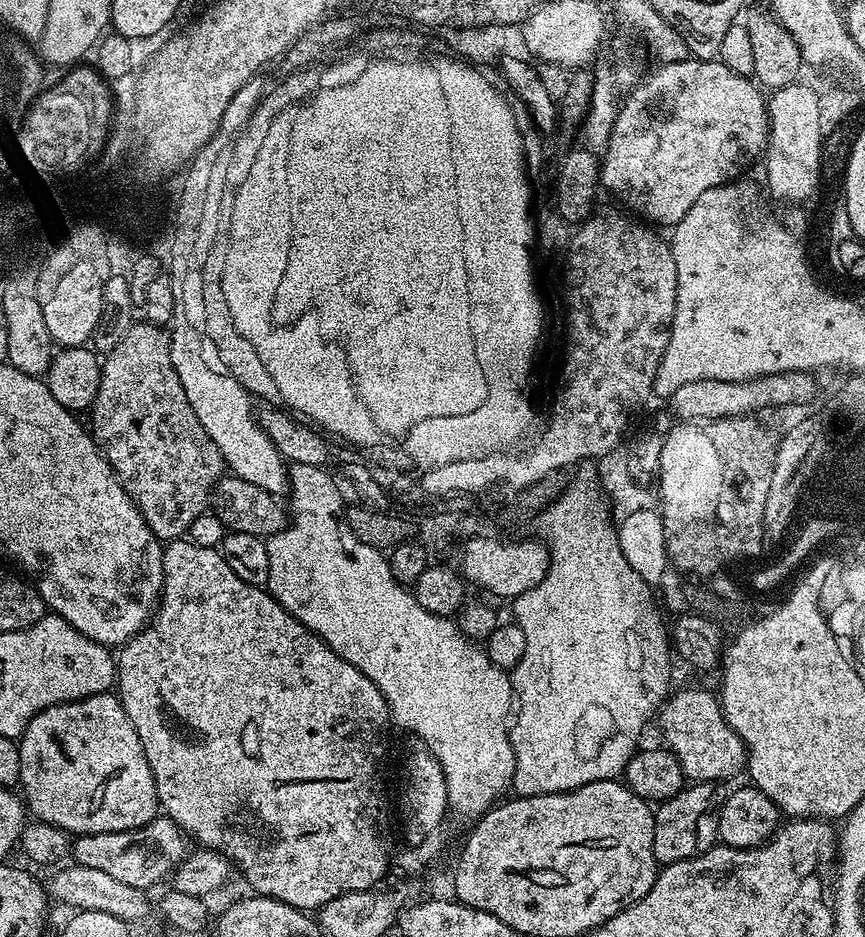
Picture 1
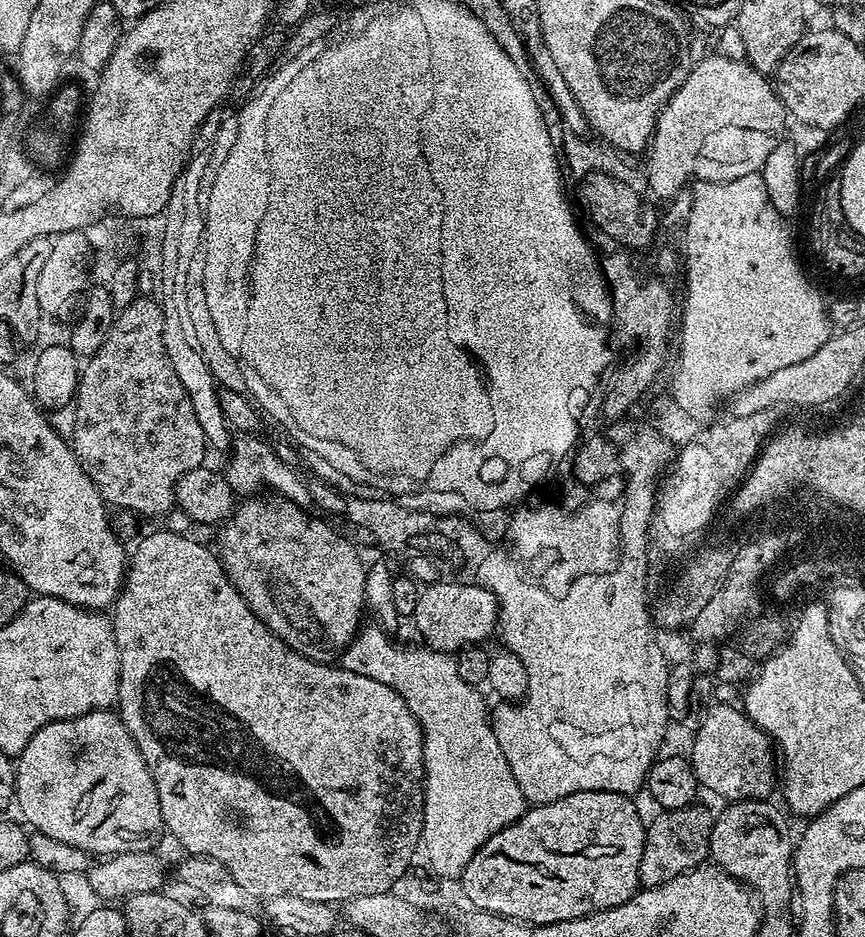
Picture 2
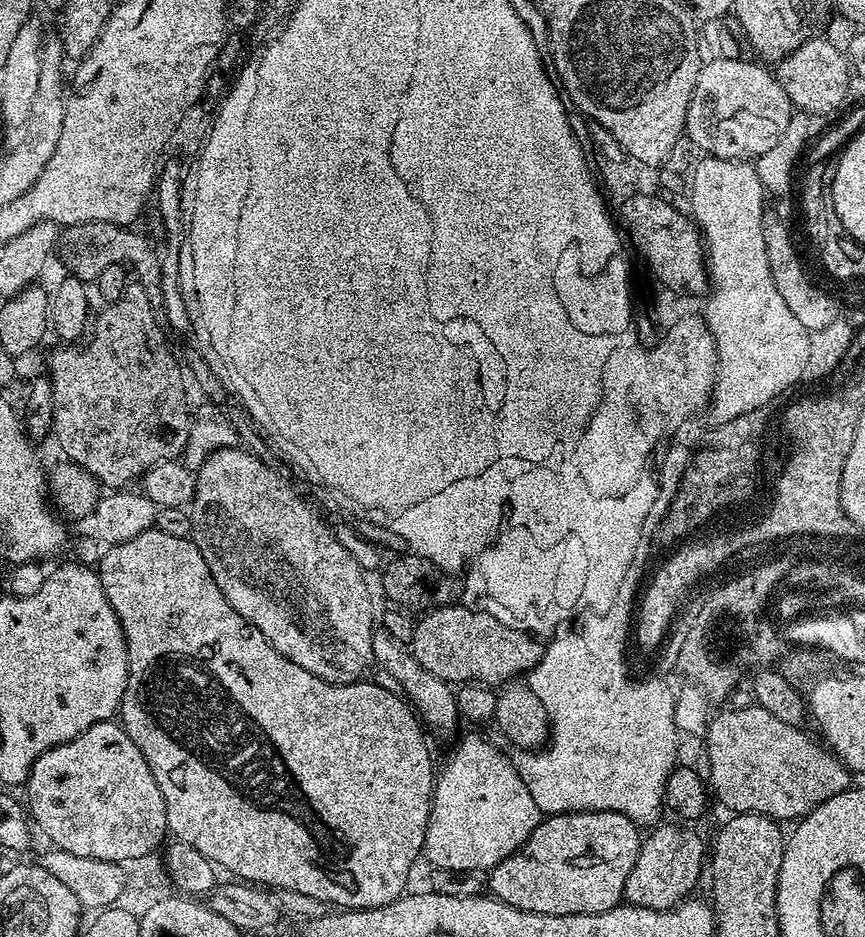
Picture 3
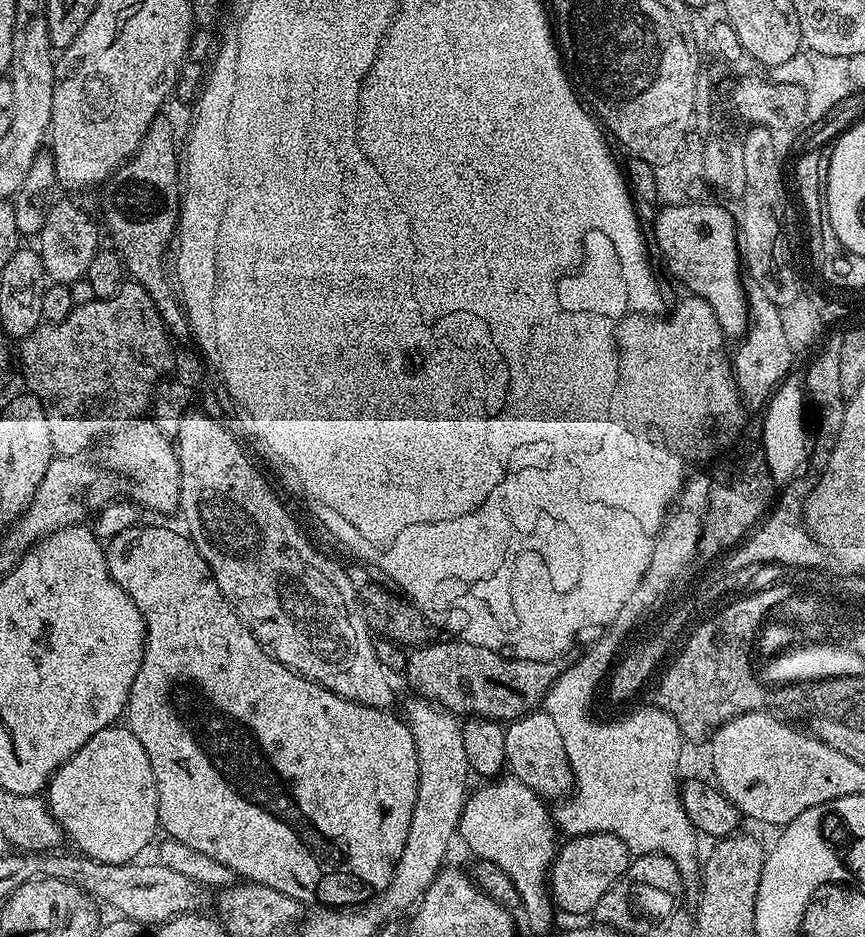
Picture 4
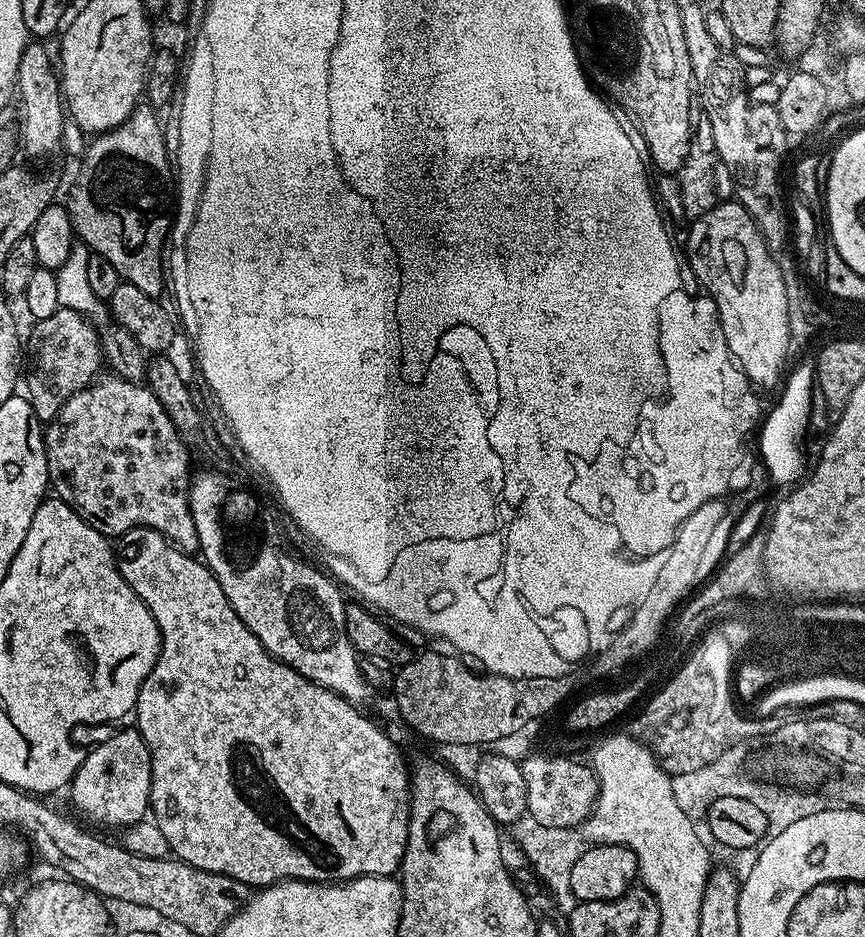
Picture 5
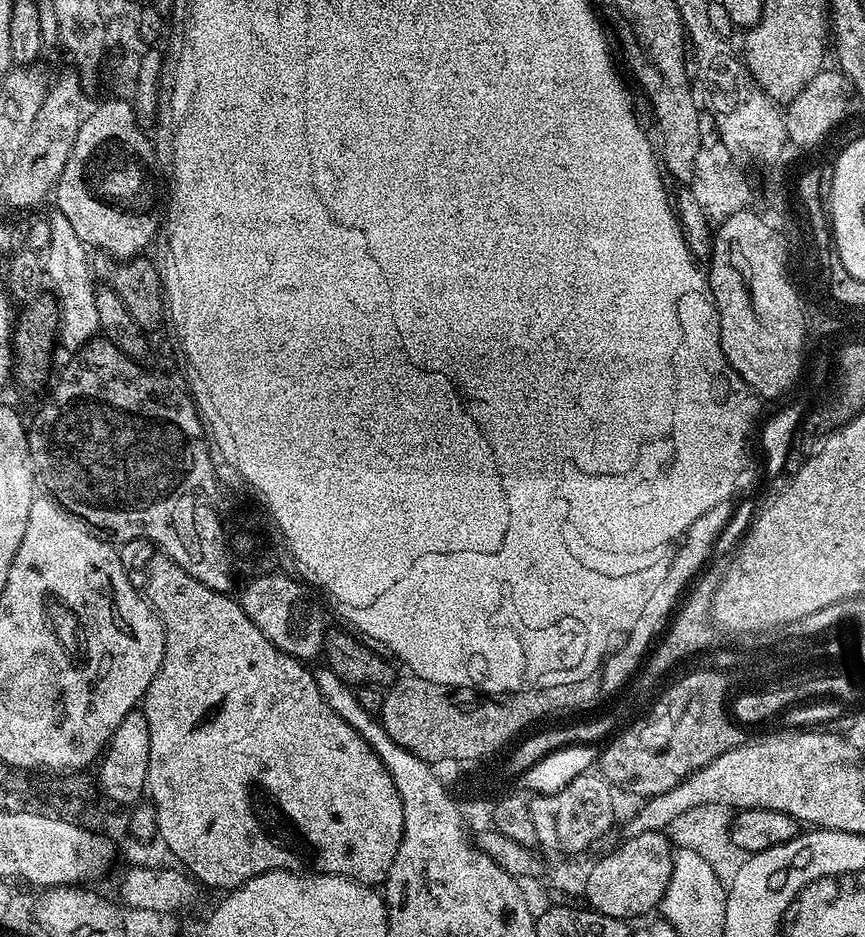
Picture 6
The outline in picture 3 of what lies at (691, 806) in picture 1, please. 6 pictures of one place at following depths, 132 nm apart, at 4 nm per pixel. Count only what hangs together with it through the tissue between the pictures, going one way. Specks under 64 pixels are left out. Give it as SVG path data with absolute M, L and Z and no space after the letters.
M661 823L641 839L634 870L630 870L624 887L627 903L646 910L670 910L695 893L692 891L700 880L700 871L706 868L706 844L704 848L703 838L692 829L695 827L675 823Z

